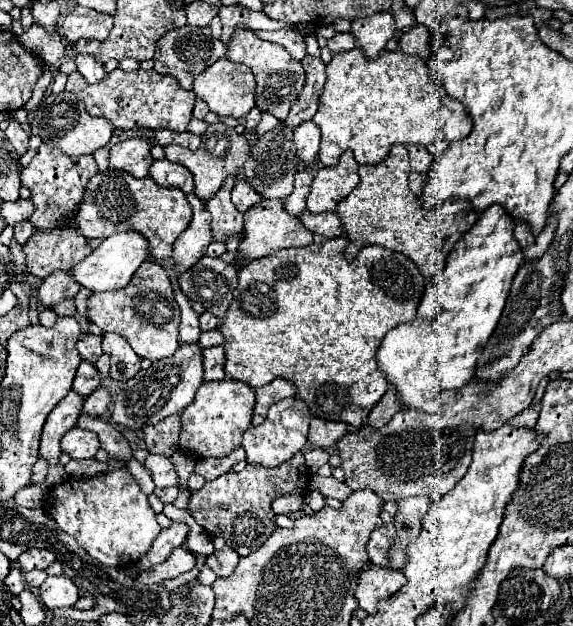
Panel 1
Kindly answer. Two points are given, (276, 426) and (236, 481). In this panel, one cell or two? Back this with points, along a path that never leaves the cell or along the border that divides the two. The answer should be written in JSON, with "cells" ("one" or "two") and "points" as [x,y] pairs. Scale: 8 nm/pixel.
{"cells":"two","points":[[248,463],[254,462],[267,468],[274,468],[285,462],[285,460],[289,460],[297,452],[303,451]]}

